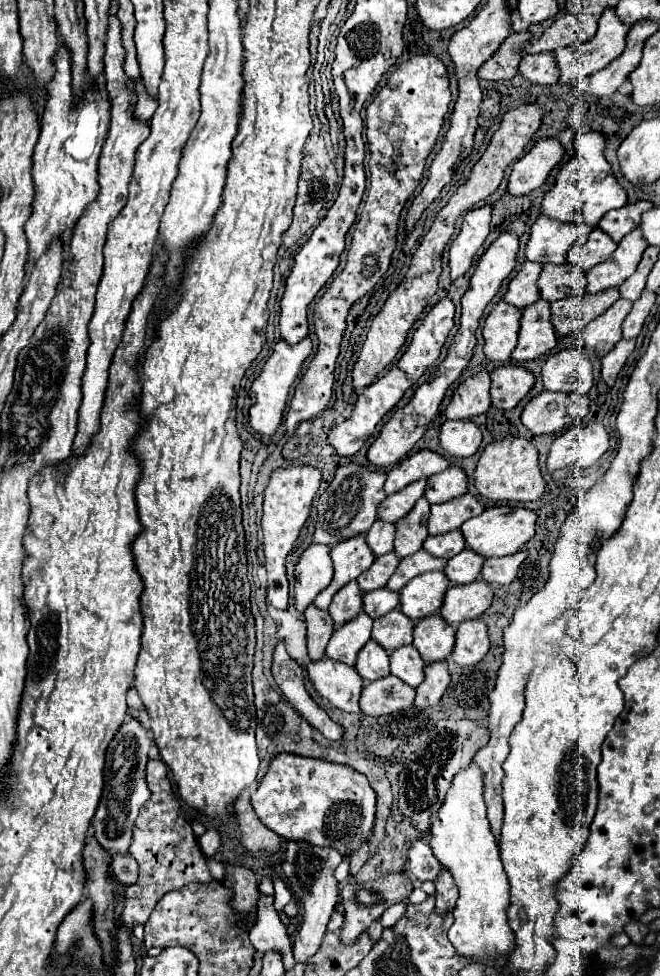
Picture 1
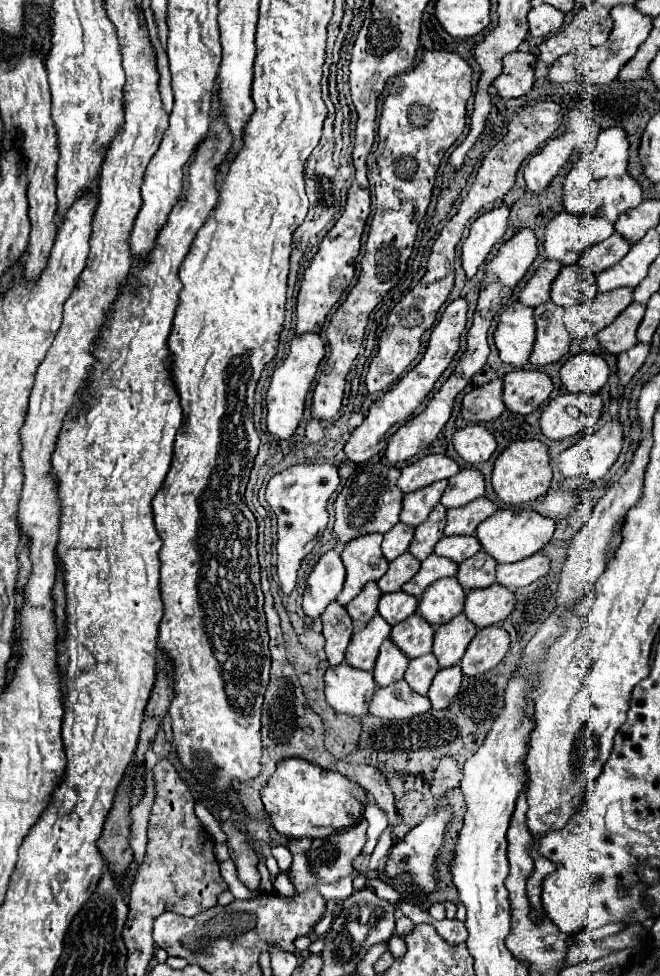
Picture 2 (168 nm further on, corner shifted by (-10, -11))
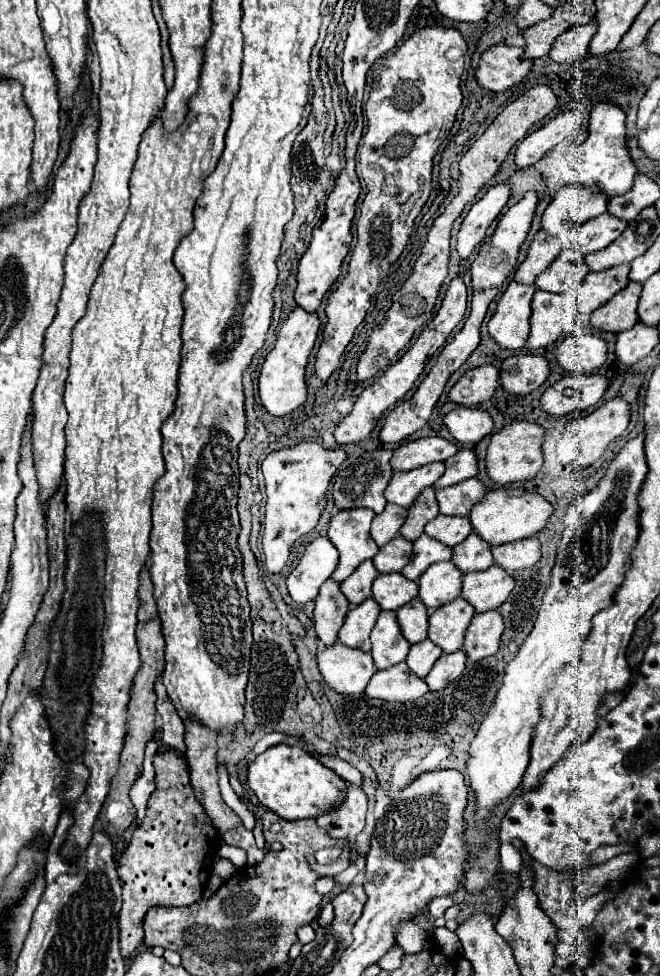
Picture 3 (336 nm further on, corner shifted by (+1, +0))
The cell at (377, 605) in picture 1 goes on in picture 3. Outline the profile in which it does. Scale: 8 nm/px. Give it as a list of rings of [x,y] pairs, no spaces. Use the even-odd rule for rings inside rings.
[[[401,573],[379,575],[373,583],[373,599],[381,609],[399,609],[417,597],[417,583],[405,579]]]

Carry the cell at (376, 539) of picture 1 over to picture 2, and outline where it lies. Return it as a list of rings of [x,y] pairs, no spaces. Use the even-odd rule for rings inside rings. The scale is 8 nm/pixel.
[[[398,522],[388,534],[384,534],[384,542],[382,542],[384,558],[390,562],[390,560],[398,558],[400,554],[404,554],[408,550],[412,538],[414,538],[414,528]]]

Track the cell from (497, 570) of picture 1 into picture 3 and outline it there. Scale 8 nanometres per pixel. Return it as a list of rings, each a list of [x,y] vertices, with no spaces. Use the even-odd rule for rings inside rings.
[[[529,537],[529,539],[517,541],[517,543],[497,545],[497,547],[493,547],[493,557],[495,557],[495,565],[503,567],[507,573],[533,567],[541,559],[539,539]]]

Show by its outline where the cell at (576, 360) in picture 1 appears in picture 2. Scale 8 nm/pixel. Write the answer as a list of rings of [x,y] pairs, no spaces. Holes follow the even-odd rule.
[[[576,354],[568,358],[560,368],[560,380],[566,386],[566,392],[572,394],[598,394],[608,380],[608,364],[600,354]]]

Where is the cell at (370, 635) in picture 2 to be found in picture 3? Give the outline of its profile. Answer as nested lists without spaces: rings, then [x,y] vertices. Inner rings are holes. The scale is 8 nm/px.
[[[371,597],[365,599],[365,603],[359,603],[357,607],[353,607],[347,613],[347,619],[339,631],[339,641],[349,647],[355,647],[355,649],[371,651],[369,633],[375,625],[379,613],[381,613],[381,607]]]

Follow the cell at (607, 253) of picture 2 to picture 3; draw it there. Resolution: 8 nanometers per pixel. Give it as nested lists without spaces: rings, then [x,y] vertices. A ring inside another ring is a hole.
[[[605,213],[605,215],[599,215],[597,219],[591,219],[589,223],[583,223],[581,227],[573,227],[569,231],[569,241],[575,251],[589,255],[599,249],[605,249],[625,229],[627,229],[625,221]]]

